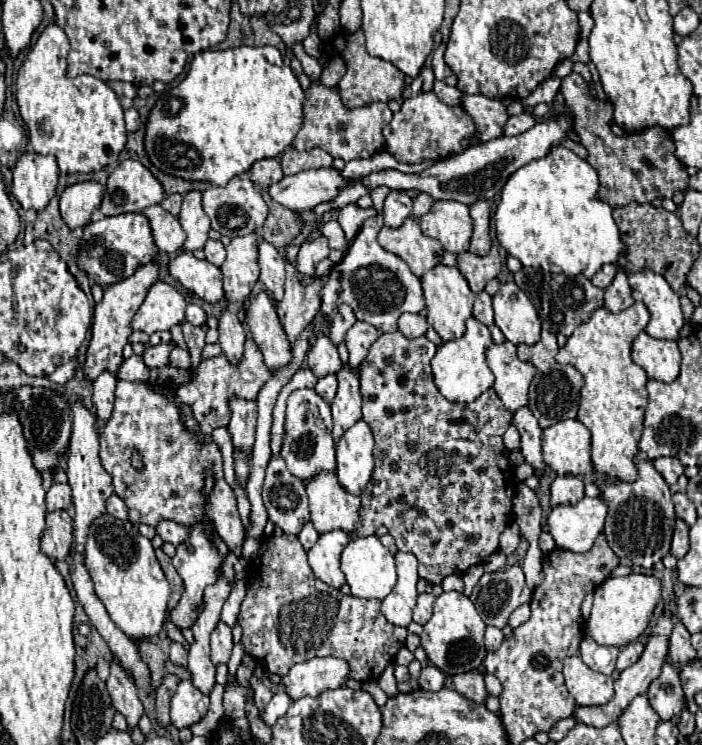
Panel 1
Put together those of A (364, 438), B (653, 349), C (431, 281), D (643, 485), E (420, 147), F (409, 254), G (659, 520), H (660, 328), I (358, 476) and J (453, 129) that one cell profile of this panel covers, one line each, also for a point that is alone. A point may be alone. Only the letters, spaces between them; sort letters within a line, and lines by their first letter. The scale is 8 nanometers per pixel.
A I
B
C
D G
E J
F
H

